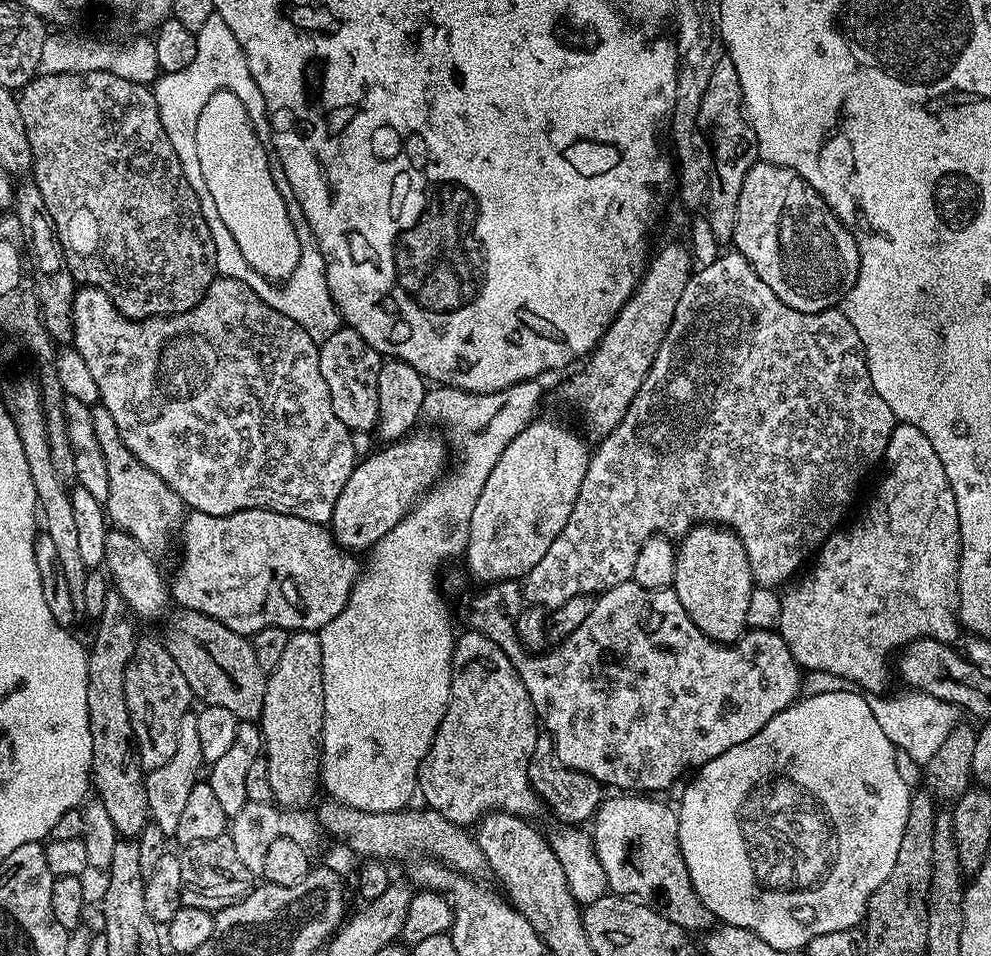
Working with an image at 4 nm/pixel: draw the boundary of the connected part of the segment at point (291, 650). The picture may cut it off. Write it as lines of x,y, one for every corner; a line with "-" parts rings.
292,632
282,659
273,672
267,673
267,678
266,702
262,702
258,723
262,754
270,770
270,786
274,786
273,799
284,810
293,808
300,812
303,808
311,809
317,803
316,788
318,792
324,743
322,642
319,635
315,632

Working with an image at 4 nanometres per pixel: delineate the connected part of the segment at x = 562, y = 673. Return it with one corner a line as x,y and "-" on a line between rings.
629,582
599,593
595,597
586,622
582,622
582,626
578,626
578,630
574,630
565,640
533,655
531,657
532,674
524,670
521,671
520,677
530,694
530,702
534,706
543,731
552,738
552,748
556,752
556,757
565,766
585,772
587,776
594,777
602,786
608,787
609,784
610,787
616,788
612,790
636,789
644,794
660,794
663,788
670,787
679,776
686,775
687,777
689,773
700,769
706,762
718,758
718,754
724,754
726,750
754,738
754,734
758,734
758,730
762,730
762,726
766,726
766,722
774,718
774,714
795,704
801,695
802,669
790,654
779,631
752,631
745,631
734,644
720,644
717,640
711,640
706,634
702,634
698,626
694,626
690,614
686,614
682,602
678,602
678,594
671,588
643,588

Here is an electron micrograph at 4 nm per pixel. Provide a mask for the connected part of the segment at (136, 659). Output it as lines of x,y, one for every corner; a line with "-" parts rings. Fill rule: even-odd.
141,639
137,643
131,662
126,666
126,710
130,710
132,736
136,739
136,747
140,753
140,767
145,773
158,770
158,766
166,766
166,762
170,762
170,757
176,749
182,718
189,715
191,708
188,707
191,704
194,704
194,697
190,690
190,682
186,682
182,670
178,670
178,662
174,662
174,658
159,639

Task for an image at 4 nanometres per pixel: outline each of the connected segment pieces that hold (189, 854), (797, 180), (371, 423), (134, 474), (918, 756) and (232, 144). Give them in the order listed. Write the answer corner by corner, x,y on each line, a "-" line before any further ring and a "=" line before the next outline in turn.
231,835
210,838
210,842
189,844
179,853
182,866
182,886
180,903
185,908
201,908
210,913
218,913
226,906
234,906
251,894
254,874
246,870
234,846
=
757,162
746,174
746,182
742,182
742,194
738,194
738,214
734,222
734,234
732,235
731,243
734,245
735,251
741,252
746,258
746,262
750,262
754,274
758,274
758,278
766,286
770,286
770,290
774,290
774,294
778,294
778,298
782,298
782,302
786,302
786,306
790,306
794,310
825,312
828,308
836,308
845,295
846,286
856,283
858,261
861,254
860,248
856,245
855,235
841,224
840,220
833,215
832,209
825,205
823,198
797,172
789,168
783,168
777,164
=
342,326
330,338
320,344
320,365
322,366
322,378
326,378
326,386
330,390
330,402
334,406
334,414
338,414
340,421
348,427
351,433
371,433
380,420
378,410
378,370
382,363
379,352
374,350
354,329
=
101,403
93,404
91,410
94,438
98,438
98,450
102,450
102,458
106,461
106,478
110,481
110,494
106,501
106,515
109,521
119,531
129,532
147,552
159,554
159,552
166,551
171,546
172,540
174,544
174,537
184,523
186,515
184,500
178,498
178,494
174,494
174,490
170,490
170,486
166,486
166,482
162,482
162,478
158,478
158,474
154,474
154,470
150,470
150,466
146,466
140,461
132,453
130,446
126,446
126,442
122,442
122,434
118,434
118,422
114,422
110,410
106,410
=
904,690
901,696
893,694
872,694
867,697
870,710
874,710
874,718
878,718
878,726
890,738
890,742
896,745
901,753
904,752
912,760
917,760
920,766
927,764
938,746
942,746
943,740
954,730
958,723
958,709
956,705
934,698
925,692
=
216,92
208,99
206,106
202,106
202,114
198,114
198,126
196,127
196,153
198,154
198,166
202,166
202,178
206,178
206,187
210,189
210,195
214,198
214,206
218,206
218,218
222,218
222,222
226,222
226,230
230,230
230,234
234,236
238,250
242,250
242,258
246,258
248,265
265,281
289,280
290,270
296,269
294,266
290,266
290,256
274,256
274,240
258,240
260,224
254,224
256,216
254,216
254,212
250,212
250,208
254,208
254,206
248,202
242,204
242,198
246,200
248,196
242,196
242,194
246,194
246,186
240,188
240,178
242,178
242,182
246,182
244,178
270,178
270,166
268,165
269,153
256,136
256,129
248,121
248,112
245,110
244,104
238,102
238,98
234,94

